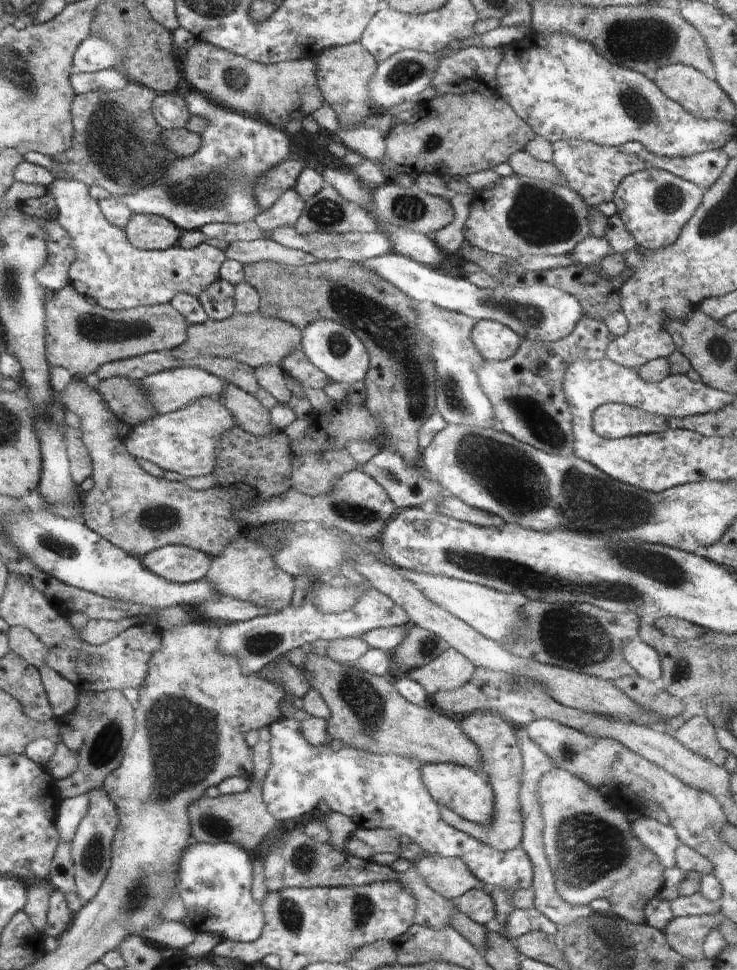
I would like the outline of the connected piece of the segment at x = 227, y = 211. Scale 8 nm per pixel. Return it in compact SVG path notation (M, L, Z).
M192 88L184 94L184 100L190 114L208 120L199 134L202 144L198 152L172 160L164 178L120 199L134 213L162 216L183 231L198 230L212 223L242 224L254 220L261 212L254 200L254 182L282 160L294 156L291 139L283 130L228 110Z

